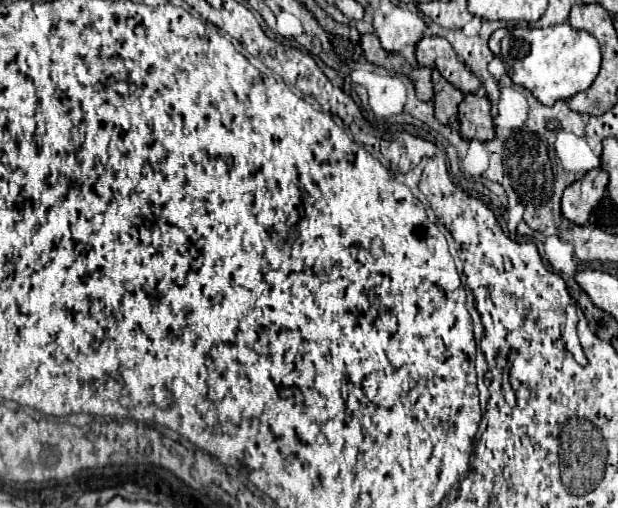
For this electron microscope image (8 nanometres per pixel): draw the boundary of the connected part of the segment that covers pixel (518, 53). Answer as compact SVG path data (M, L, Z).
M568 23L546 29L498 29L490 37L490 51L502 59L510 79L528 89L542 105L554 105L560 99L586 91L600 69L598 41L586 31L572 29Z

